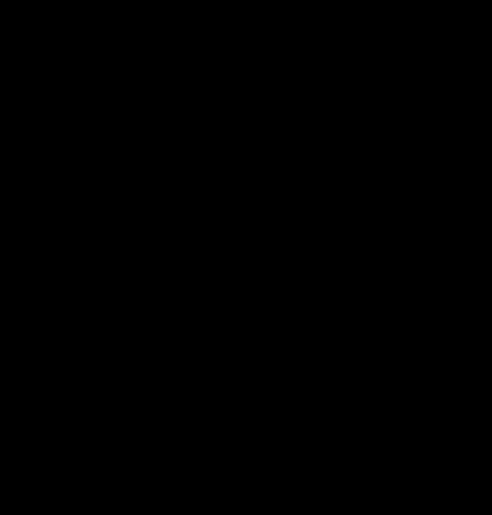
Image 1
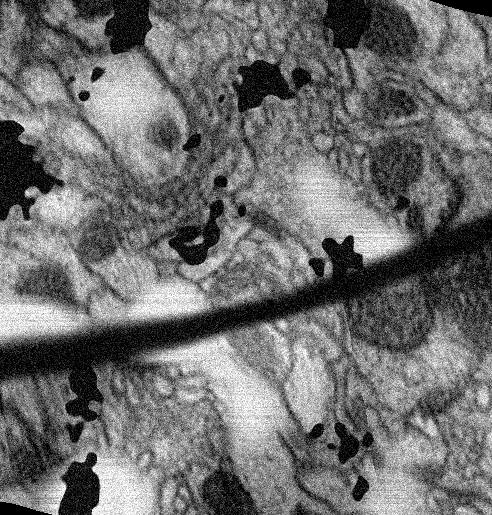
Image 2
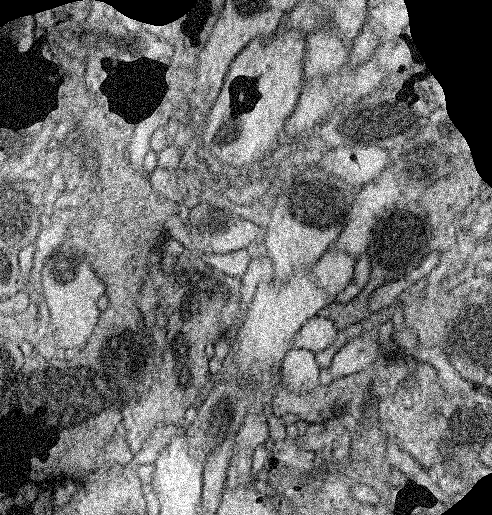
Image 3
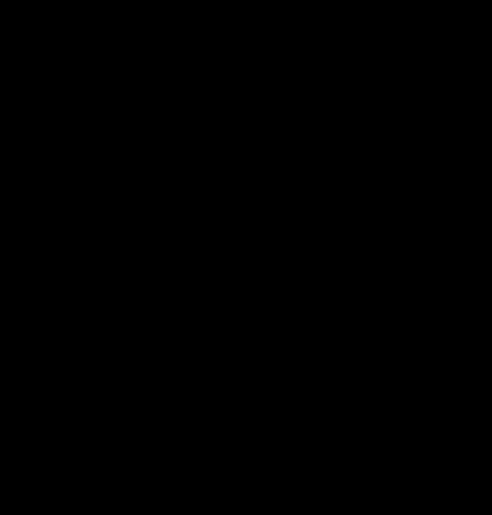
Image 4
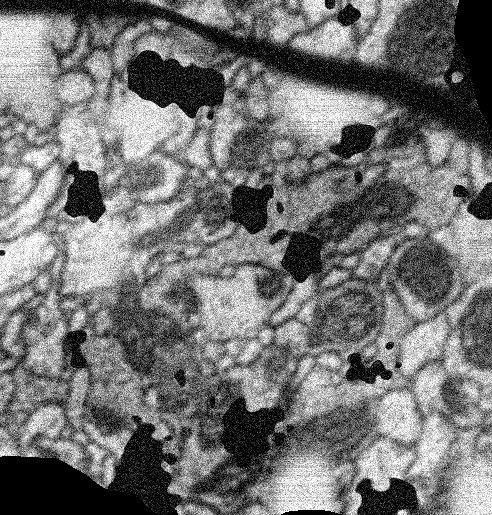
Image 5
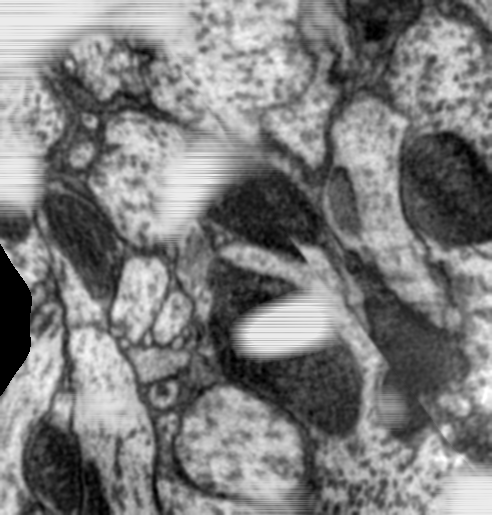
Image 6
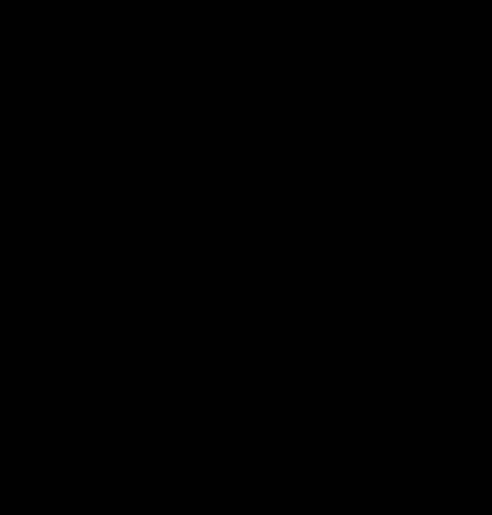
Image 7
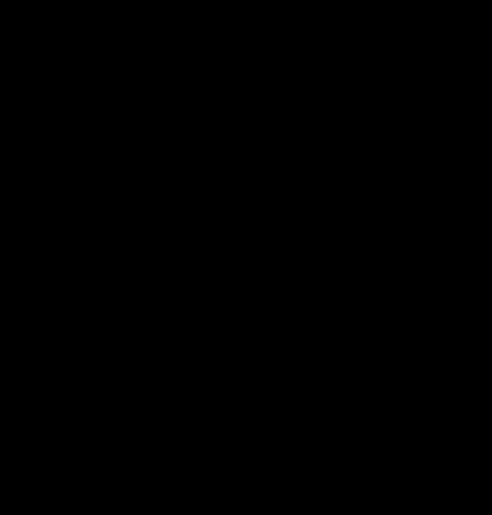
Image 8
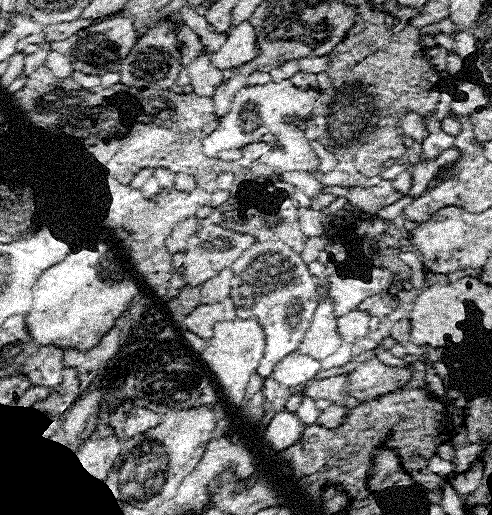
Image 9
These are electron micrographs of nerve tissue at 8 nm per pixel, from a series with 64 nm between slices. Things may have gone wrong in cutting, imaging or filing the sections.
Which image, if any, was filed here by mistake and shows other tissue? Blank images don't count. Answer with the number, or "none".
6

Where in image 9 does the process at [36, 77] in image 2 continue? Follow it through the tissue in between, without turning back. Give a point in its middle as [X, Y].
[45, 368]

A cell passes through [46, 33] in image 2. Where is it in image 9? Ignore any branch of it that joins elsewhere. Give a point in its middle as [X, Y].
[6, 353]

